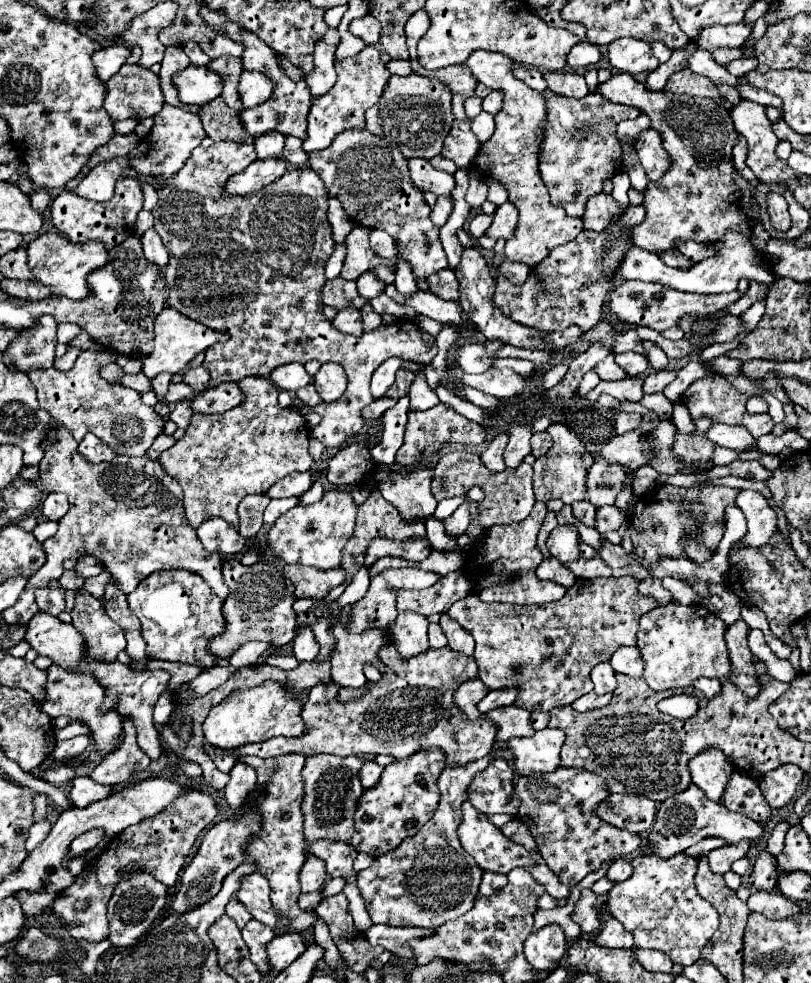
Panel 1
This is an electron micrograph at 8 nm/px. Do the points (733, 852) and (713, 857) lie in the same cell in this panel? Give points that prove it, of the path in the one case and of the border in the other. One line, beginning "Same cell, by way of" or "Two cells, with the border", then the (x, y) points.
Same cell, by way of (723, 856)

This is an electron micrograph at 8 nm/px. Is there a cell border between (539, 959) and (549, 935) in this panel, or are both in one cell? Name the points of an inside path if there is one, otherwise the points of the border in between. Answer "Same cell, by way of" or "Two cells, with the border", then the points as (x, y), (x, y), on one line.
Same cell, by way of (541, 946)

